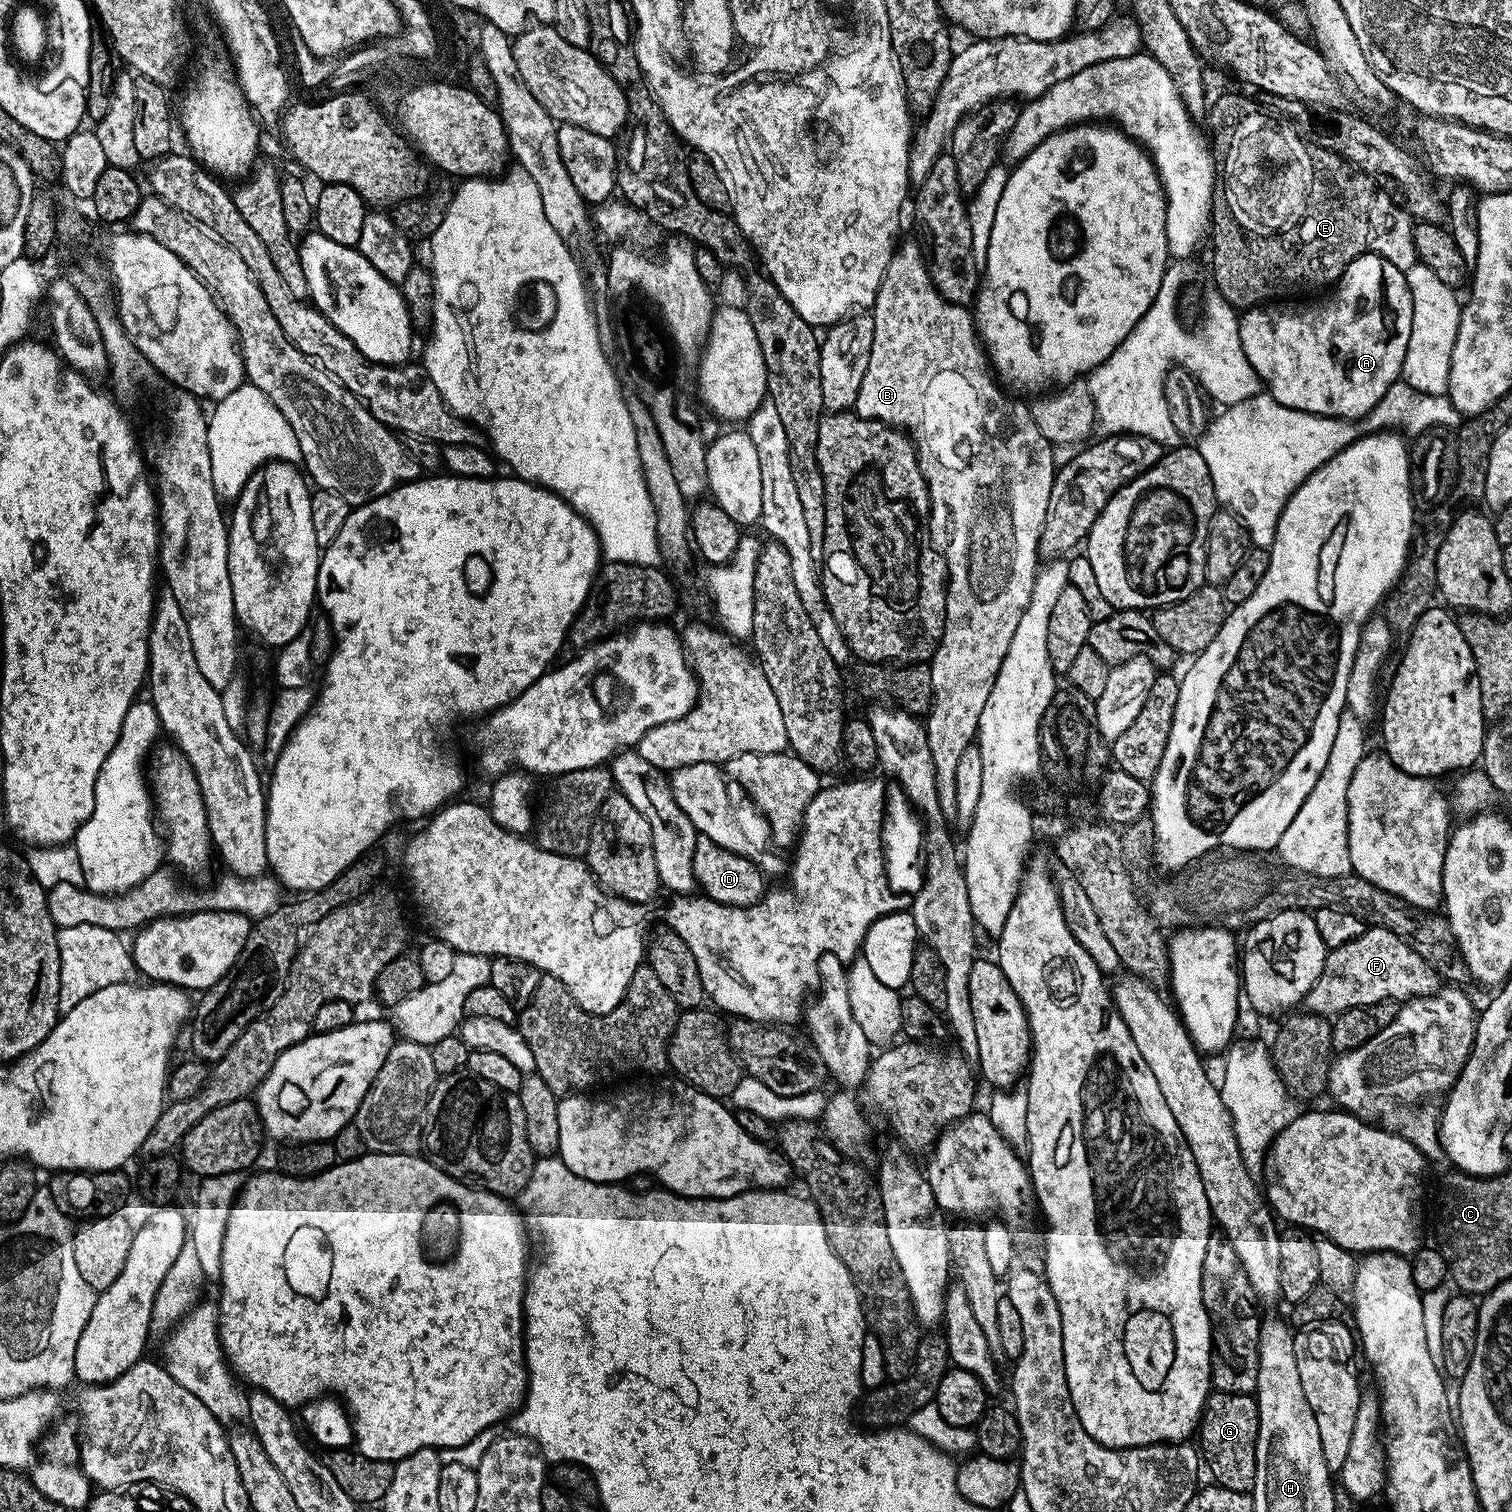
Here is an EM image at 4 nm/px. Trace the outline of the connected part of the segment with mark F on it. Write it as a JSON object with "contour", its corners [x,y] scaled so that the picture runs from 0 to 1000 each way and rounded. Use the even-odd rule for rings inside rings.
{"contour":[[[905,612],[896,623],[890,623],[890,626],[885,626],[876,632],[874,644],[862,658],[861,667],[870,672],[883,673],[894,667],[931,663],[937,659],[952,656],[954,653],[952,646],[953,644],[925,618]]]}

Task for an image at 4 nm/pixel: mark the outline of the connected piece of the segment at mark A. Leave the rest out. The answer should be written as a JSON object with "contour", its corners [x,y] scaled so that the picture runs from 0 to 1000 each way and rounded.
{"contour":[[[907,165],[890,176],[882,188],[882,192],[881,199],[871,209],[869,202],[857,202],[857,200],[841,200],[825,204],[820,209],[821,231],[824,231],[827,242],[829,242],[837,255],[838,261],[848,266],[848,269],[897,279],[909,271],[914,261],[927,251],[935,202],[931,182]]]}

